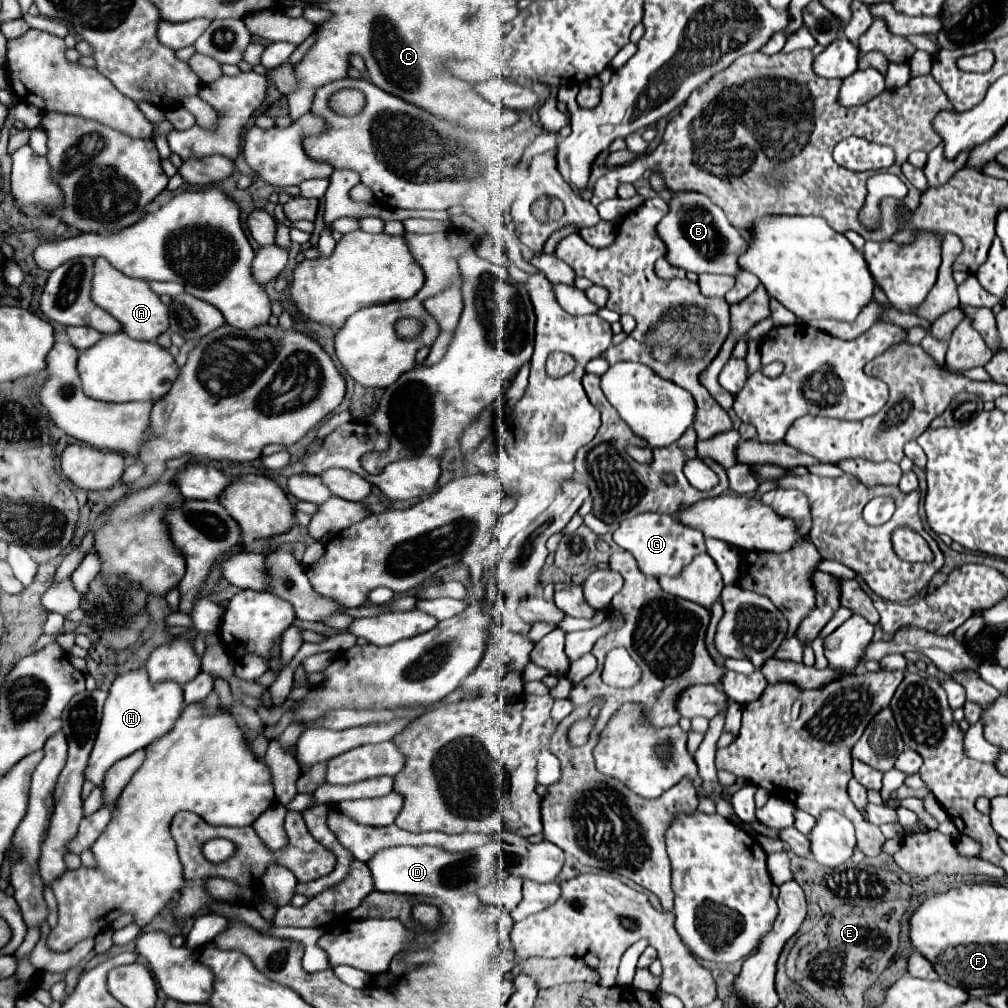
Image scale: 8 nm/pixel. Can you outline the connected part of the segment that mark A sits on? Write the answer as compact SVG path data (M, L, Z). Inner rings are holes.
M106 258L94 260L94 278L92 278L92 300L110 316L122 324L122 332L134 340L156 340L162 332L168 330L168 306L162 304L158 294L150 290L146 280L128 278L118 272Z

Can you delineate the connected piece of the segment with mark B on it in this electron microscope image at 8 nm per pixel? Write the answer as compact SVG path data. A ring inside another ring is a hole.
M682 192L672 194L670 212L658 224L658 234L668 246L666 258L684 268L686 272L710 272L710 274L730 274L736 276L742 272L738 264L738 256L748 248L748 238L742 236L724 216L724 212L710 202L710 198L698 192Z

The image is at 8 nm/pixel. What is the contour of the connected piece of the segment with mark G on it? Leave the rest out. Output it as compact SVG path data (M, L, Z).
M652 512L638 514L630 520L620 522L620 526L614 532L614 542L622 550L628 550L638 560L638 568L646 576L654 576L654 578L678 576L684 564L690 564L694 556L706 552L702 532L678 524L678 520L672 520L672 516L662 516L662 514L652 514Z

